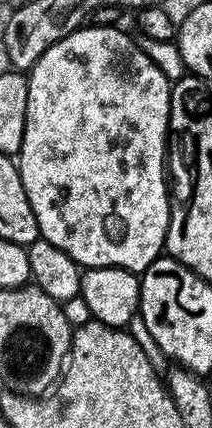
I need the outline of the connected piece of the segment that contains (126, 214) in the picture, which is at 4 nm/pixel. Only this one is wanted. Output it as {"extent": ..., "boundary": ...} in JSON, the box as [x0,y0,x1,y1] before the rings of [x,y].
{"extent":[16,24,172,272],"boundary":[[[87,24],[82,29],[72,32],[64,40],[52,44],[34,67],[28,72],[28,112],[24,140],[20,152],[16,155],[20,180],[32,204],[36,216],[38,233],[44,241],[55,245],[78,263],[79,267],[115,266],[125,270],[141,272],[147,270],[163,253],[166,245],[166,233],[172,221],[170,198],[166,195],[166,134],[170,130],[170,88],[172,83],[148,60],[148,56],[138,47],[137,41],[129,38],[117,25],[96,26]]]}

